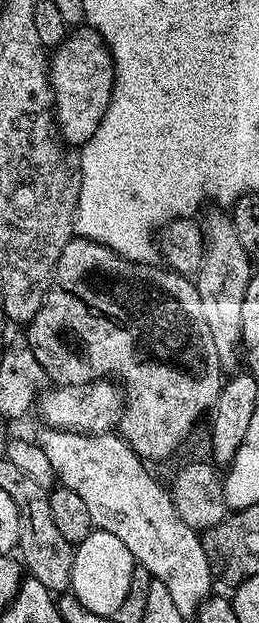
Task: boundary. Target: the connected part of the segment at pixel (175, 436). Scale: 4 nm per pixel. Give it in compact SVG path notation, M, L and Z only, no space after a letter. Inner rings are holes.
M75 235L60 251L46 302L28 322L30 349L55 386L89 385L99 379L113 379L121 386L124 404L116 429L143 459L172 456L185 443L194 424L213 410L224 384L224 370L216 355L216 343L212 343L212 331L204 323L197 284L169 268L154 267L127 261L108 247Z

